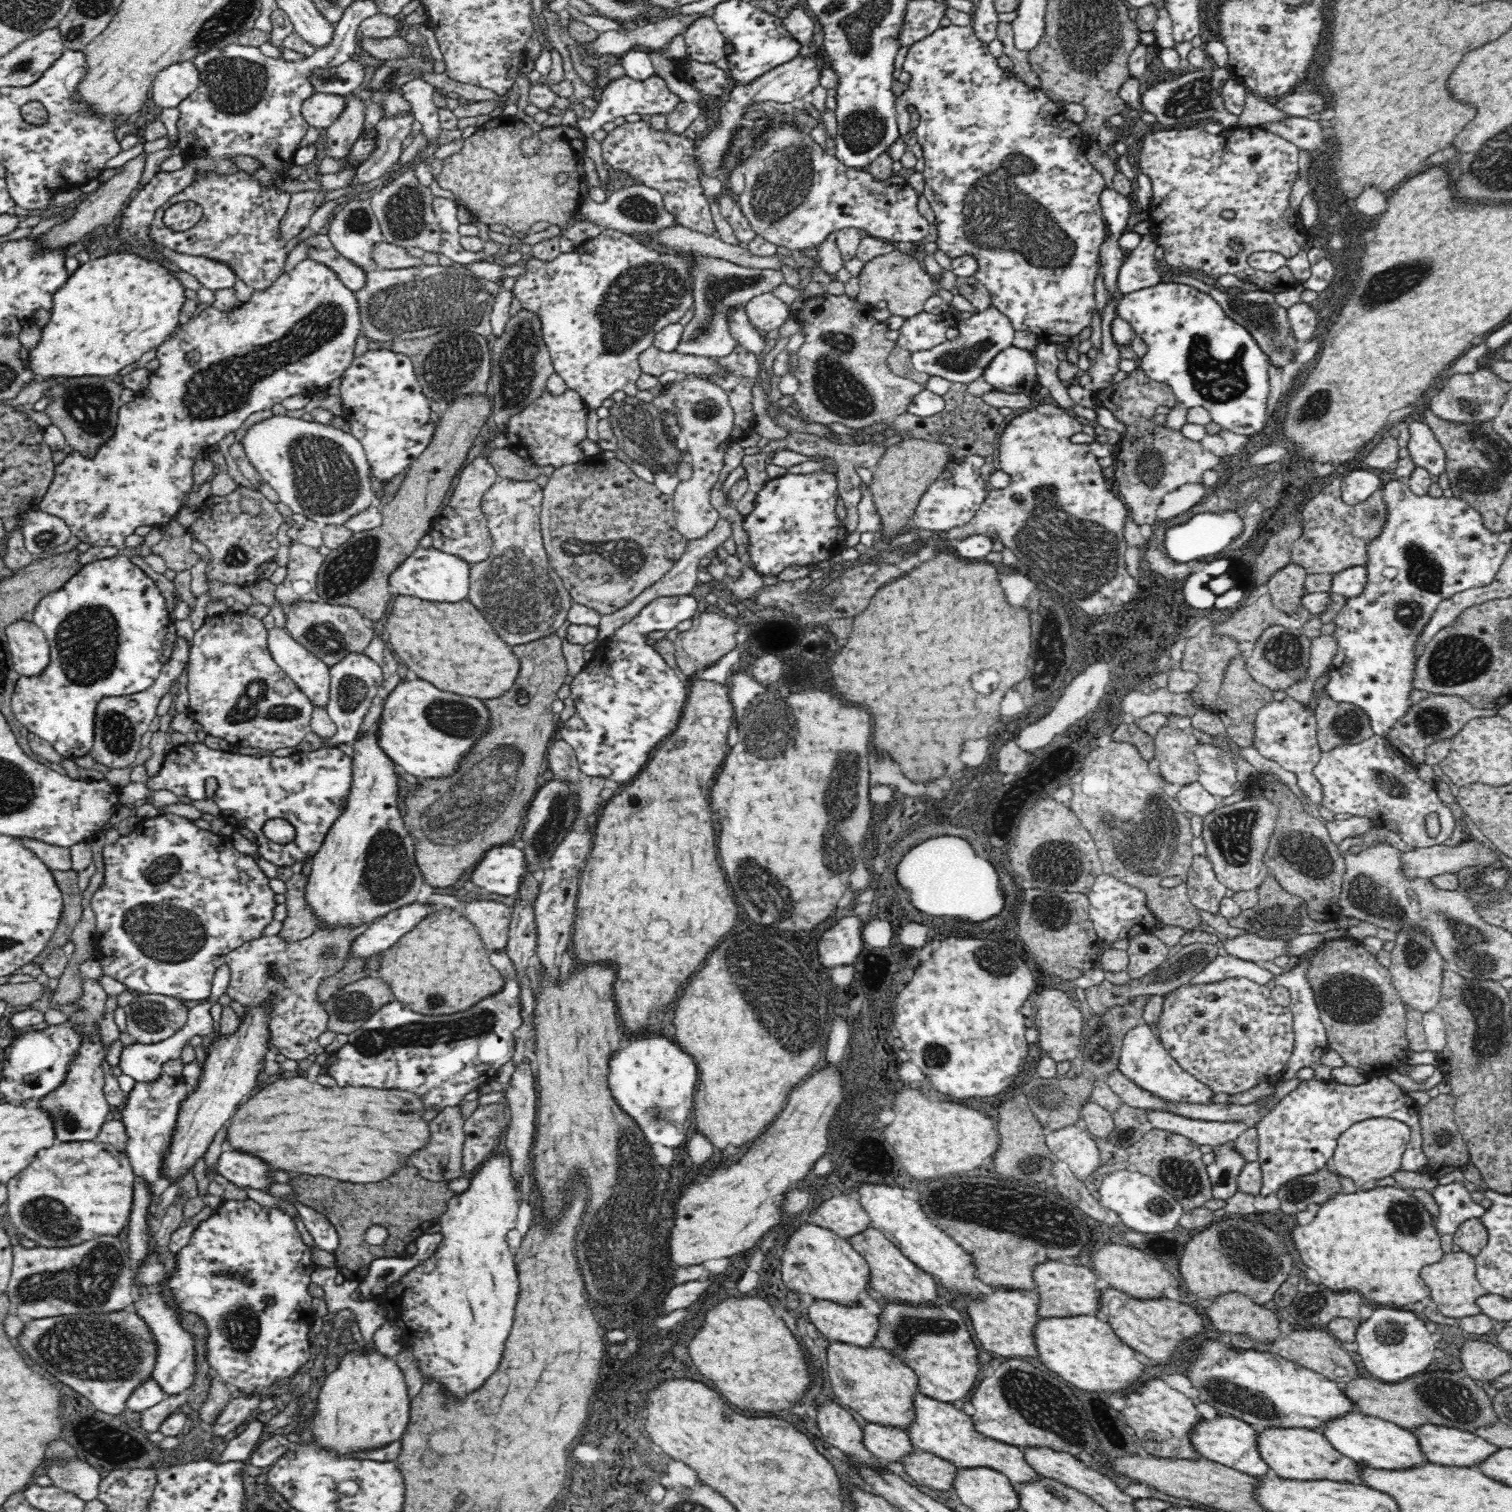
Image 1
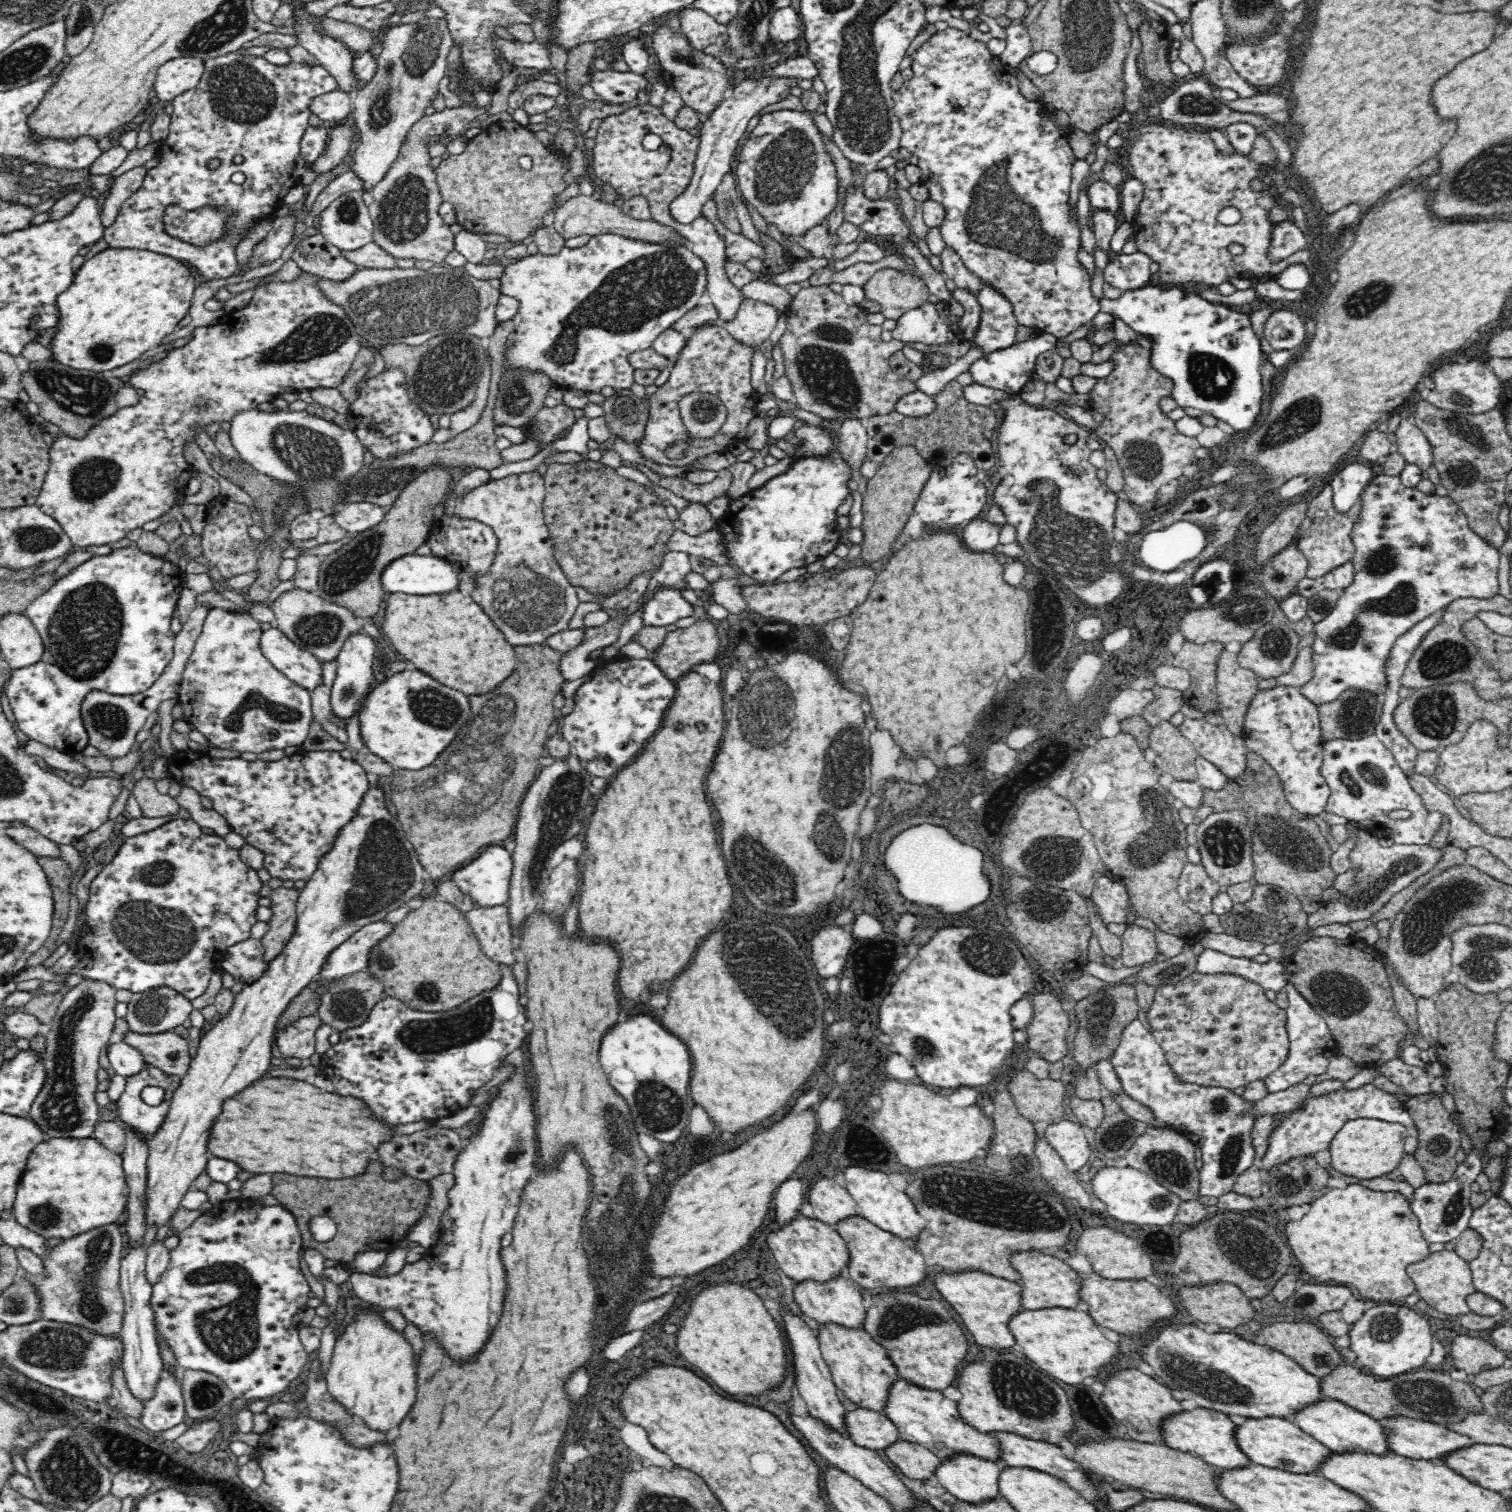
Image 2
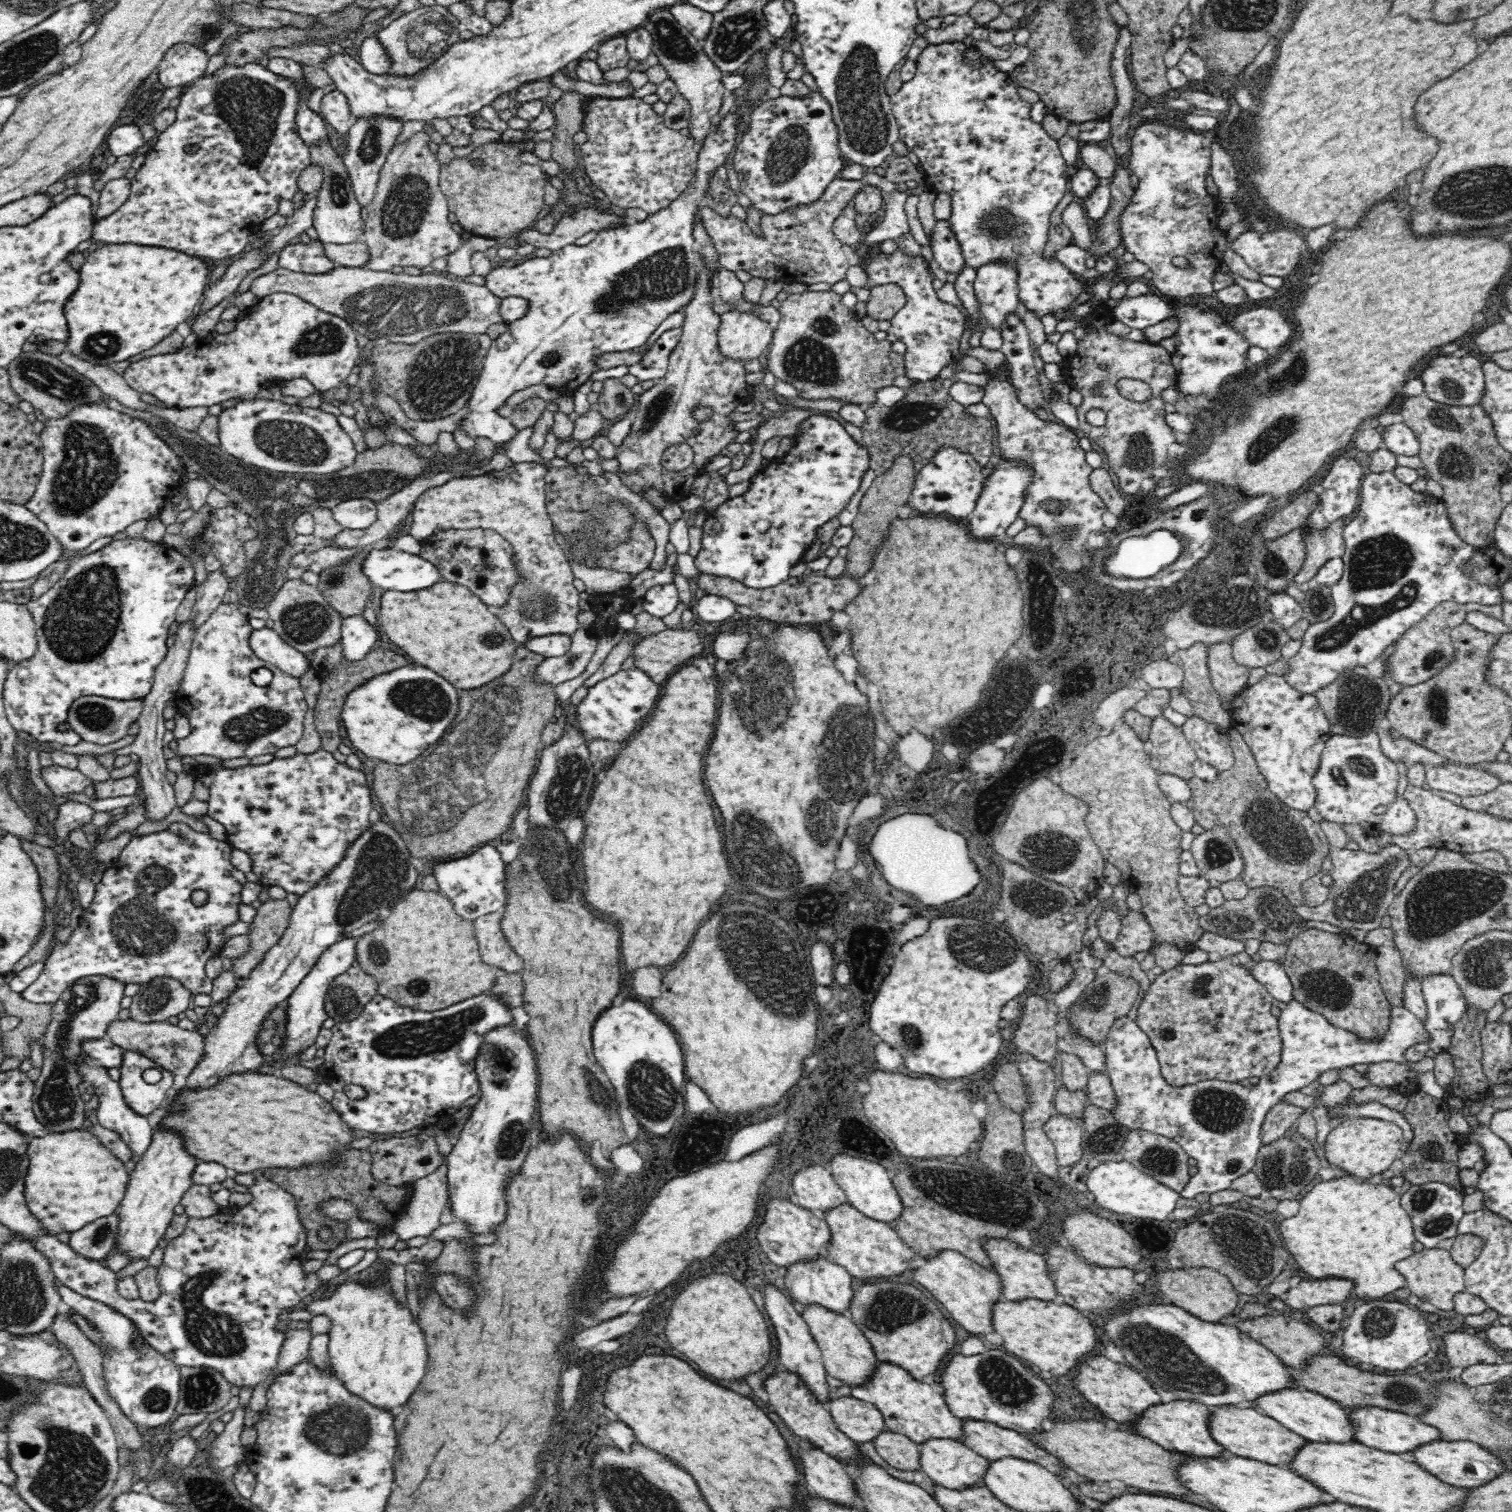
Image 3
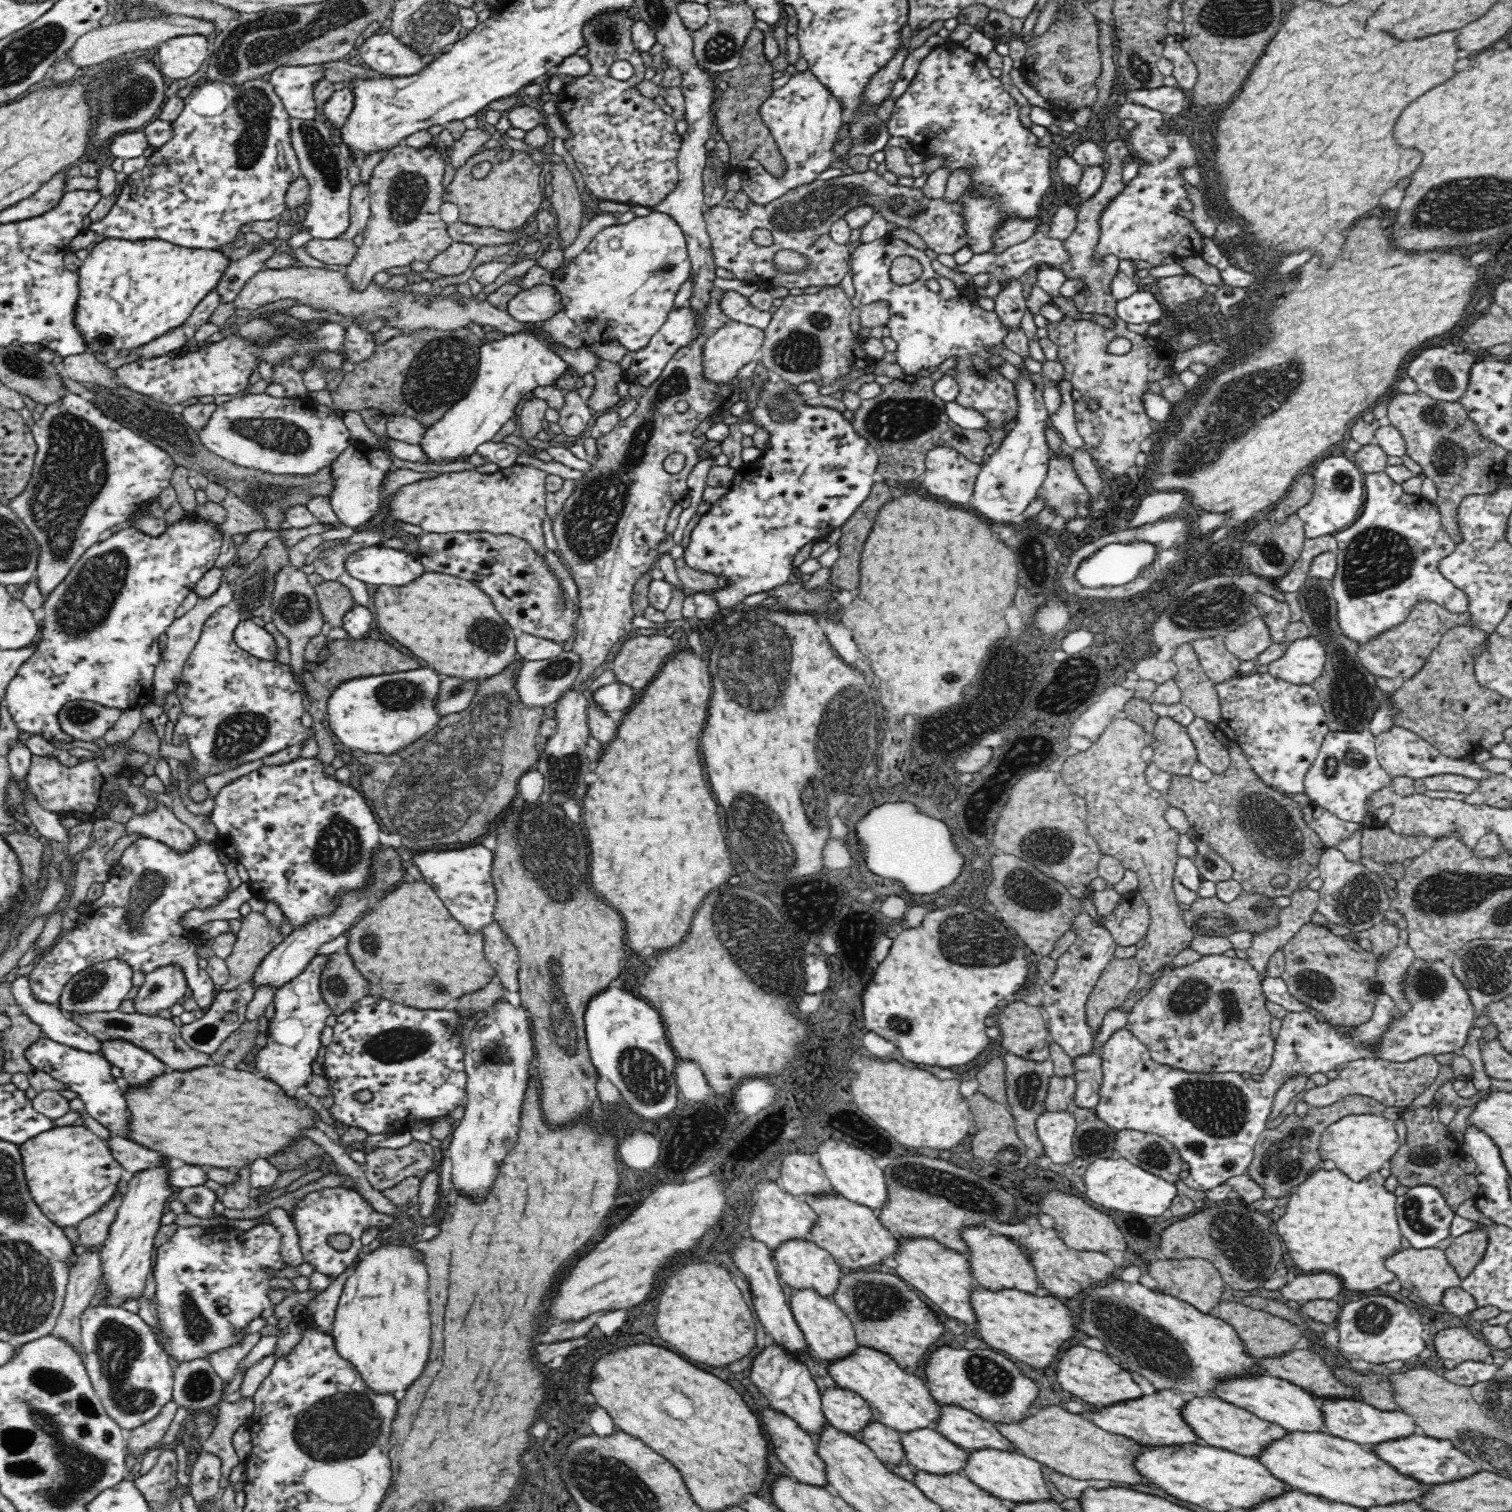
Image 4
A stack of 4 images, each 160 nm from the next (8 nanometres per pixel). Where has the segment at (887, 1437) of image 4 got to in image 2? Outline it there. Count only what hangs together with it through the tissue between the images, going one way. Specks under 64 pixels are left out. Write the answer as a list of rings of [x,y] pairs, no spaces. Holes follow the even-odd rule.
[[[903,1439],[889,1446],[886,1456],[906,1477],[914,1480],[936,1482],[937,1471],[943,1466],[939,1456],[923,1446]]]

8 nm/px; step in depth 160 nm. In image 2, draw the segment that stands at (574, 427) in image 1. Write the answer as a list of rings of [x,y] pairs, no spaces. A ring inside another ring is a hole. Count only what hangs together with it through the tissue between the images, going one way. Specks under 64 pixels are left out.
[[[560,403],[552,408],[542,405],[529,420],[530,428],[526,428],[524,425],[522,431],[525,440],[533,439],[537,452],[542,452],[548,446],[552,446],[554,442],[563,439],[576,424],[576,420],[574,408],[570,408],[566,404]]]

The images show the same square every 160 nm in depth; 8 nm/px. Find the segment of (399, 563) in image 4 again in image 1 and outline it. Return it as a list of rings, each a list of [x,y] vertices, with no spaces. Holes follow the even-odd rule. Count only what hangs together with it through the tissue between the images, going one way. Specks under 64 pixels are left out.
[[[417,547],[417,550],[404,560],[404,563],[389,576],[389,586],[394,588],[394,594],[408,594],[430,602],[460,602],[466,600],[470,588],[471,564],[464,558],[430,548]]]

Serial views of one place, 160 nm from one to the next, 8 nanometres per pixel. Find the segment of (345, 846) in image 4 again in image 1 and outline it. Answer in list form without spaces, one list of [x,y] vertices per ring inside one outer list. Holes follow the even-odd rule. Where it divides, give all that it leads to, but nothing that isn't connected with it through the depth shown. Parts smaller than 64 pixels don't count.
[[[199,741],[172,748],[165,756],[160,772],[148,776],[146,783],[152,792],[168,790],[178,797],[191,798],[191,801],[212,798],[230,825],[254,832],[258,851],[264,859],[284,867],[300,860],[307,861],[320,848],[348,796],[351,772],[351,757],[337,747],[278,757],[217,751]],[[210,776],[216,778],[218,784],[212,796],[206,794],[204,785]],[[276,818],[287,820],[296,827],[296,840],[292,844],[276,844],[264,834],[264,824]]]

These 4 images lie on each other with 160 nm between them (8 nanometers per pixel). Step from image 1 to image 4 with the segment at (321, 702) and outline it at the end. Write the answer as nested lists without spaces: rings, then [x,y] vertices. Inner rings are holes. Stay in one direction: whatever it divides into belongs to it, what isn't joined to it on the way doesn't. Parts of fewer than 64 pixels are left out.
[[[243,620],[235,632],[234,640],[240,648],[262,660],[274,662],[278,660],[278,644],[274,636],[264,627],[257,626],[252,620]]]

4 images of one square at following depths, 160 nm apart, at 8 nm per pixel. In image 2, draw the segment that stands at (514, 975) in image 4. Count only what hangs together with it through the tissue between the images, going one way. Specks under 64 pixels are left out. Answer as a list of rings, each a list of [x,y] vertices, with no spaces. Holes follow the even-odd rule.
[[[506,905],[476,907],[465,912],[482,952],[496,962],[515,963],[513,932]]]

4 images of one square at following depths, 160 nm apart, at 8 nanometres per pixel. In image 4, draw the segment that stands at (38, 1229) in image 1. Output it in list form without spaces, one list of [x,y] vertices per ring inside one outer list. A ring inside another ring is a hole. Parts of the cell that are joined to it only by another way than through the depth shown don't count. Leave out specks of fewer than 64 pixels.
[[[67,1125],[42,1132],[20,1145],[24,1148],[24,1172],[29,1193],[40,1210],[60,1228],[76,1226],[94,1212],[110,1203],[110,1200],[121,1193],[118,1184],[124,1176],[125,1168],[110,1154],[111,1148],[101,1136],[92,1129],[82,1125]]]

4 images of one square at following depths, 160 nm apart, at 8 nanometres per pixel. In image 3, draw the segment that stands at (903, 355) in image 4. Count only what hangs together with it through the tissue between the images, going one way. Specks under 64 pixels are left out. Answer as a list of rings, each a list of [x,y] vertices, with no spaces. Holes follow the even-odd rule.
[[[880,243],[868,246],[862,251],[868,252],[868,262],[864,263],[864,269],[868,271],[867,290],[870,290],[872,285],[892,282],[902,285],[904,293],[907,294],[906,307],[891,318],[891,326],[887,332],[906,345],[906,376],[917,382],[938,377],[940,370],[955,362],[955,357],[960,354],[960,342],[965,329],[962,309],[939,300],[936,294],[938,283],[930,273],[928,261],[924,257],[910,256],[900,249],[892,254],[885,254],[880,249]]]

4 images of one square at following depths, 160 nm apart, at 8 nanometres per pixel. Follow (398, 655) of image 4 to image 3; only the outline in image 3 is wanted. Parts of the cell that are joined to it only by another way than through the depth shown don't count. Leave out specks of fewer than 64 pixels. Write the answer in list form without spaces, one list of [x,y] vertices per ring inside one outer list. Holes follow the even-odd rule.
[[[372,648],[370,654],[366,654],[364,660],[360,662],[350,662],[345,658],[342,658],[342,662],[332,674],[324,671],[317,671],[321,678],[321,690],[318,694],[316,706],[313,708],[314,711],[314,722],[317,728],[317,732],[321,738],[321,748],[328,749],[332,754],[338,752],[338,745],[342,740],[342,712],[344,712],[344,702],[348,698],[348,694],[353,690],[356,690],[358,686],[366,684],[368,680],[374,679],[376,676],[392,672],[392,670],[398,670],[406,666],[408,662],[383,648]]]

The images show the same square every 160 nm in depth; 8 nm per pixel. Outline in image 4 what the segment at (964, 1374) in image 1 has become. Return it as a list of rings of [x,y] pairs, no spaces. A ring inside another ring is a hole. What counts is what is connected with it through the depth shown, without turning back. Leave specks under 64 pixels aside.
[[[850,1272],[842,1276],[833,1300],[855,1326],[859,1346],[891,1356],[903,1369],[920,1368],[936,1342],[945,1334],[944,1324],[918,1296],[919,1290],[892,1272]]]

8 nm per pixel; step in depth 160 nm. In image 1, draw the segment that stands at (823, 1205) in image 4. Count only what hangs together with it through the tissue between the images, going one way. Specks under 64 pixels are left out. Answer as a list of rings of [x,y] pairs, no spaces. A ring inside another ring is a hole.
[[[868,1228],[862,1234],[848,1238],[848,1241],[868,1261],[870,1273],[872,1273],[870,1287],[878,1293],[884,1294],[892,1300],[900,1300],[909,1306],[922,1306],[926,1302],[938,1300],[938,1286],[936,1286],[934,1279],[912,1264],[882,1232]]]

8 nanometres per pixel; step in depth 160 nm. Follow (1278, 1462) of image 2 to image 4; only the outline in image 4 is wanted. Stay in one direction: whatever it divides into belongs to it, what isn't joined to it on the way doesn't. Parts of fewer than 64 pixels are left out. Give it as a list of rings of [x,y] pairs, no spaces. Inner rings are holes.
[[[1192,1397],[1182,1413],[1184,1413],[1184,1419],[1194,1427],[1196,1435],[1204,1439],[1206,1445],[1255,1459],[1262,1457],[1272,1442],[1278,1442],[1288,1436],[1285,1428],[1268,1422],[1248,1409],[1240,1408],[1222,1398]]]

